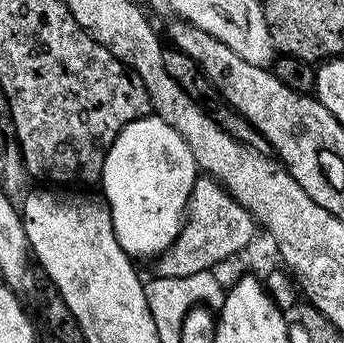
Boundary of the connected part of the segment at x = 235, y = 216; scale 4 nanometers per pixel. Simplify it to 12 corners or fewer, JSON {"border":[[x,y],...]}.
{"border":[[199,175],[155,273],[210,270],[257,232],[248,210]]}

